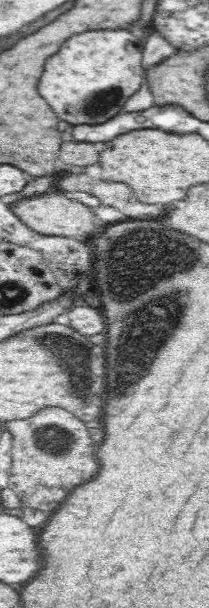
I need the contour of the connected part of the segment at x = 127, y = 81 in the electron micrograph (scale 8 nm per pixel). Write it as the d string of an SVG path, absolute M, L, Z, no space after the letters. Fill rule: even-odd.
M98 30L98 32L82 32L68 40L62 46L62 52L46 64L44 76L40 80L40 94L44 100L54 108L60 120L70 124L100 124L112 118L116 110L116 90L120 90L120 106L122 102L132 96L140 84L140 56L142 56L142 42L130 34L120 30ZM112 90L112 110L94 112L92 104L96 98L110 94Z

